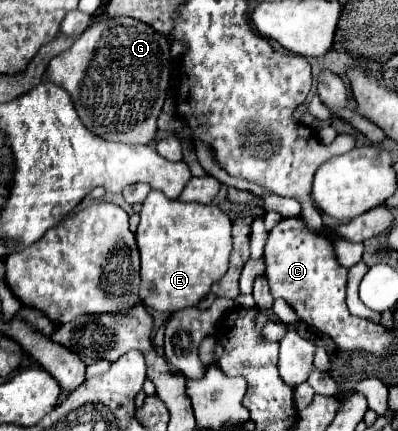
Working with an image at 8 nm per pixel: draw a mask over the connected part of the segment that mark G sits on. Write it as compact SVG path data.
M107 18L89 26L69 50L49 62L47 80L67 90L79 120L99 138L125 144L151 144L157 132L157 116L165 102L165 90L169 88L171 66L169 40L163 34L133 18Z

